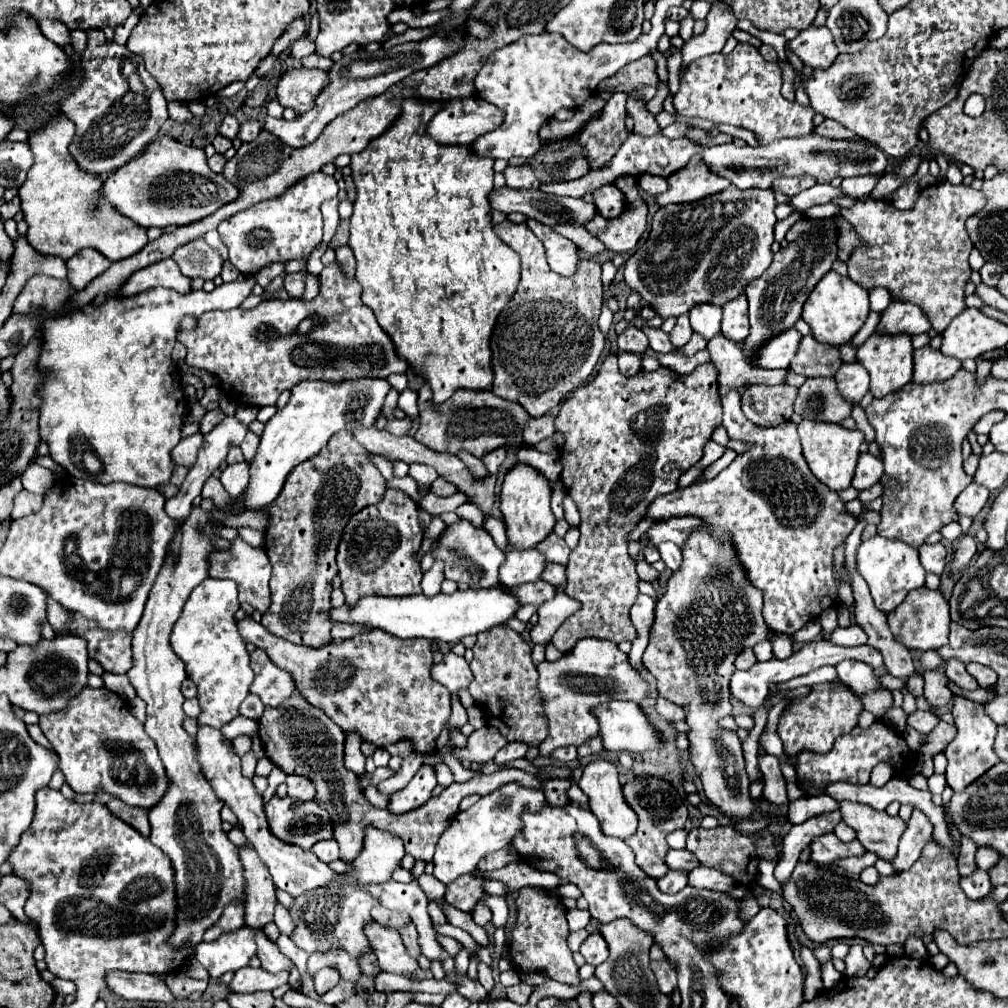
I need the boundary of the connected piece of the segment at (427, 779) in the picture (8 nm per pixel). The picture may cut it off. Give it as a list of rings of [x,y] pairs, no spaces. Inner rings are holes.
[[[423,765],[405,789],[391,795],[389,811],[395,815],[401,815],[401,813],[419,809],[421,805],[425,805],[431,799],[431,791],[435,789],[435,785],[437,785],[437,779],[435,779],[433,767]]]

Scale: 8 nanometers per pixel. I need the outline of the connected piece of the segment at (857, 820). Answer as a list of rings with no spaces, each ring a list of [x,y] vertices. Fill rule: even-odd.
[[[841,801],[839,807],[843,821],[855,829],[865,851],[871,851],[885,861],[895,859],[899,839],[907,827],[901,817],[891,817],[885,811],[875,811],[869,805],[853,801]]]

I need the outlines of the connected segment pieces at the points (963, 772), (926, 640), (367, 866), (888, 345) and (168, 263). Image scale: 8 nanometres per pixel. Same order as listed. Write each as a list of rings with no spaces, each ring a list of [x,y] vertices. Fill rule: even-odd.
[[[955,697],[951,713],[953,713],[959,733],[945,749],[945,755],[949,759],[945,775],[947,775],[947,785],[953,791],[963,791],[967,785],[977,781],[985,771],[989,771],[999,761],[999,757],[993,753],[993,739],[997,733],[997,723],[985,713],[983,705],[973,703],[965,697]]]
[[[919,587],[909,591],[907,599],[887,615],[889,627],[899,643],[903,643],[907,649],[919,649],[919,651],[929,651],[929,649],[939,649],[947,643],[949,637],[949,603],[943,599],[941,591],[931,591],[927,587]]]
[[[371,827],[367,831],[361,855],[351,863],[351,871],[343,873],[343,877],[349,881],[361,881],[365,885],[385,883],[399,867],[399,859],[403,855],[405,849],[401,847],[401,839],[393,839],[393,835]]]
[[[873,333],[859,349],[857,349],[857,361],[869,371],[871,375],[871,385],[869,391],[873,397],[881,399],[889,393],[899,391],[913,379],[913,347],[911,347],[911,337],[907,335],[879,335]]]
[[[163,259],[163,261],[157,261],[149,267],[135,271],[123,283],[119,293],[123,297],[129,297],[129,295],[137,295],[139,291],[145,291],[151,287],[165,287],[165,289],[173,289],[177,293],[189,293],[191,291],[189,281],[191,281],[189,277],[181,275],[179,267],[173,259]]]

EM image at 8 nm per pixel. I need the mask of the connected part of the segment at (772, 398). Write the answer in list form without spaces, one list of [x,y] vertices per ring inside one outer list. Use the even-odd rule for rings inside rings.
[[[755,385],[743,391],[741,409],[759,427],[785,423],[793,415],[797,389],[791,385]]]

